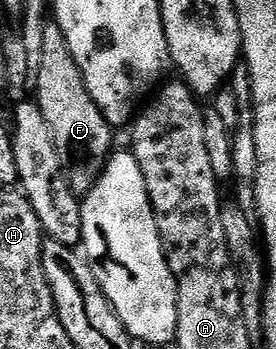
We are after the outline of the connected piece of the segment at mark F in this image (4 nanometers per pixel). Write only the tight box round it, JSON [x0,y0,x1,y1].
[33,21,113,197]

